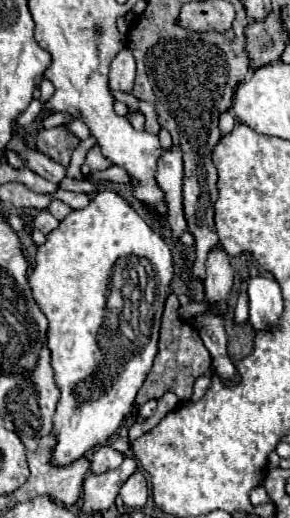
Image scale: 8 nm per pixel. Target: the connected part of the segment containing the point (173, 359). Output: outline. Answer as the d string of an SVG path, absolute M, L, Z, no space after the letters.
M171 293L165 303L163 321L161 321L161 337L159 337L159 353L155 357L155 363L151 371L147 373L147 379L143 381L143 387L137 393L135 407L145 405L149 399L161 399L165 391L173 391L181 401L187 401L193 393L193 383L199 375L211 369L211 357L205 349L199 333L179 317L179 301L177 295Z

